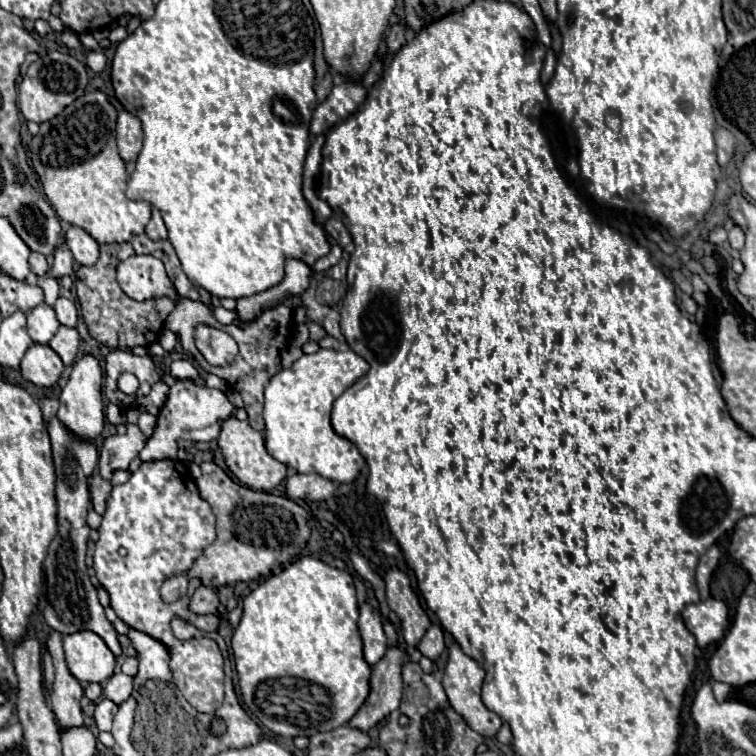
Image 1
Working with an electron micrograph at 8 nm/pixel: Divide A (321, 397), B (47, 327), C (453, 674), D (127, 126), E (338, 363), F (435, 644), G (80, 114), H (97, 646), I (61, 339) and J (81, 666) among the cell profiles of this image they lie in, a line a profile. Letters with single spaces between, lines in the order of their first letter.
A E
B
C
D
F
G
H J
I

